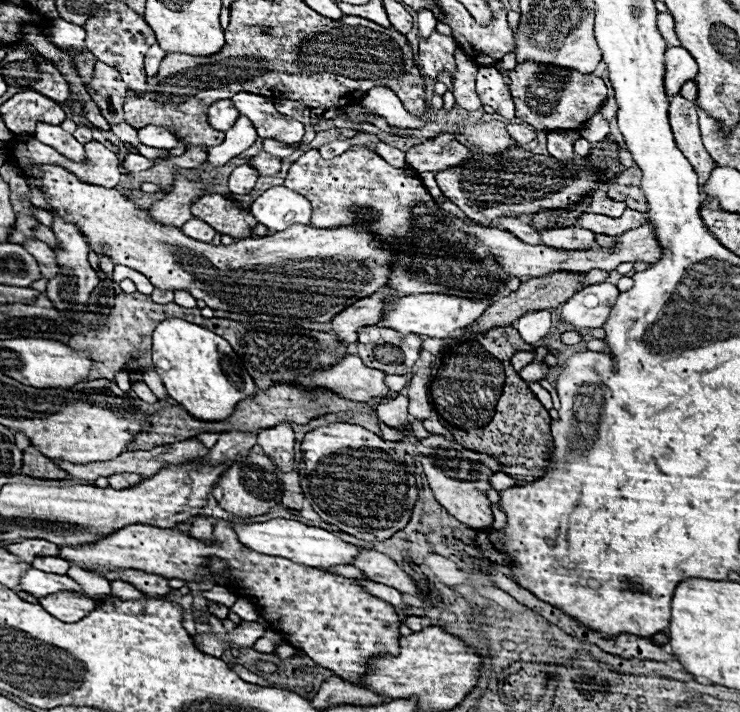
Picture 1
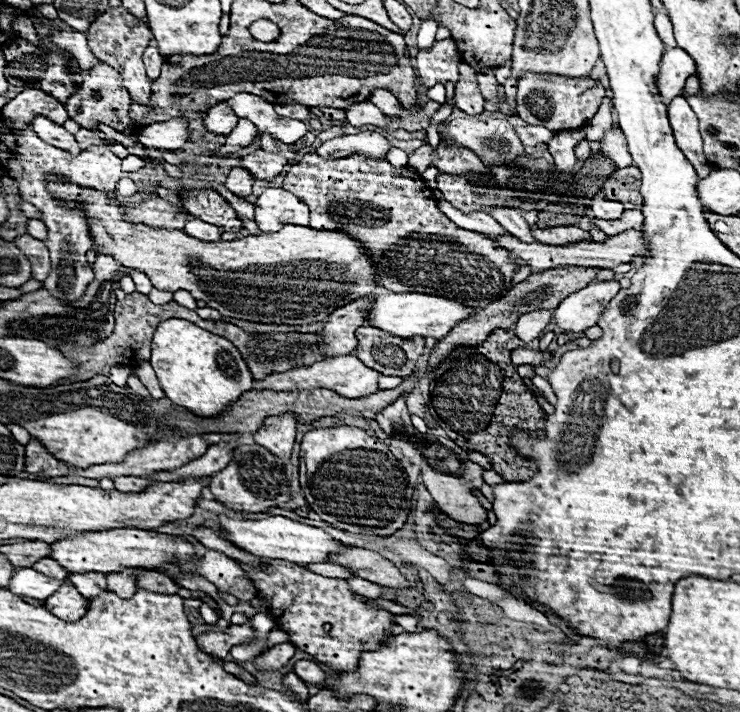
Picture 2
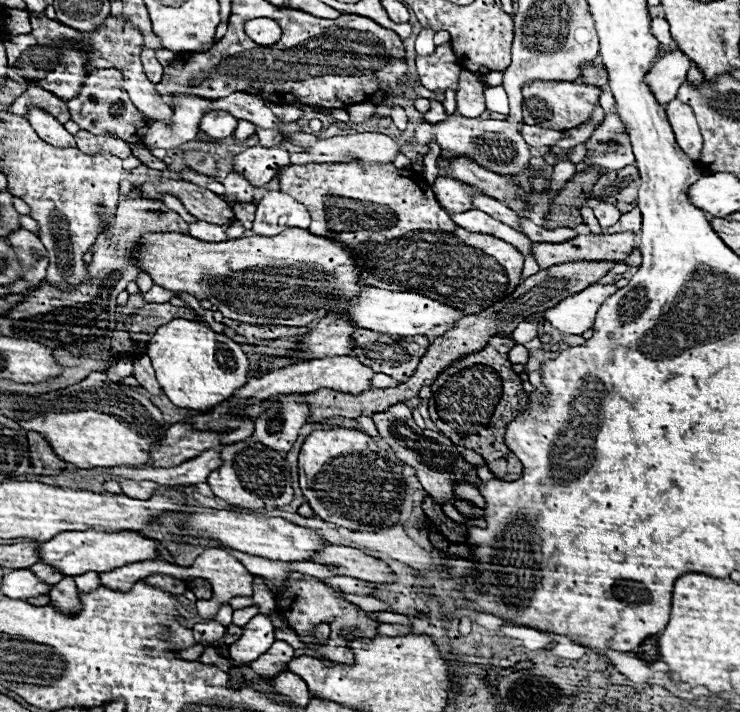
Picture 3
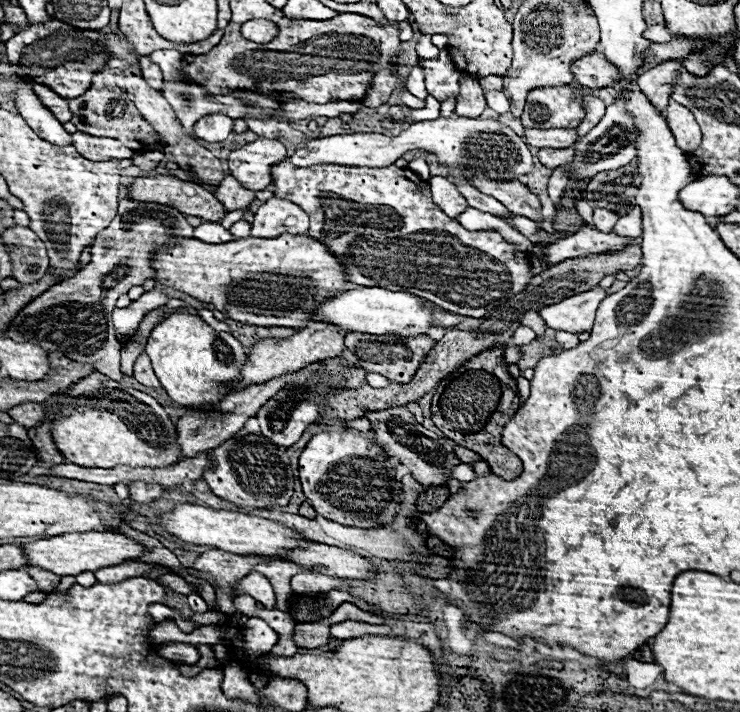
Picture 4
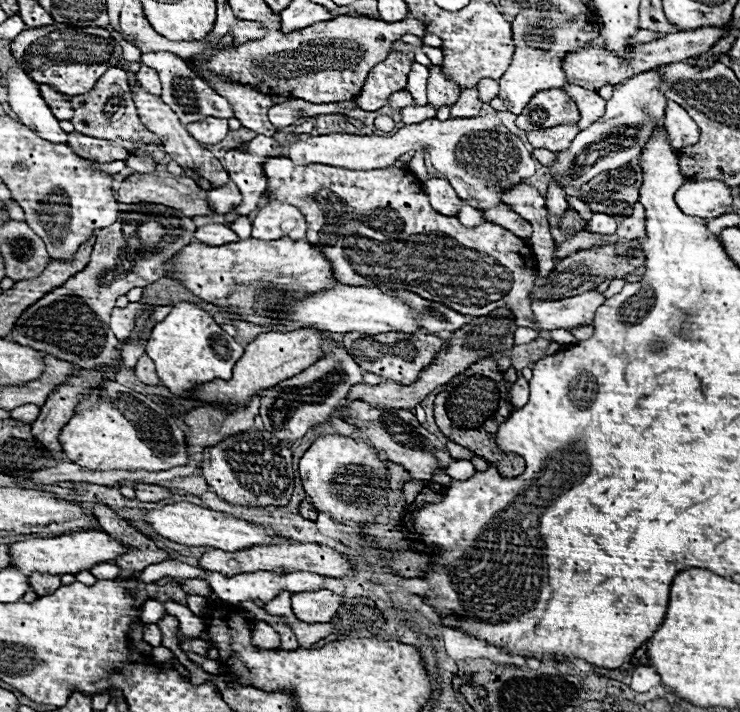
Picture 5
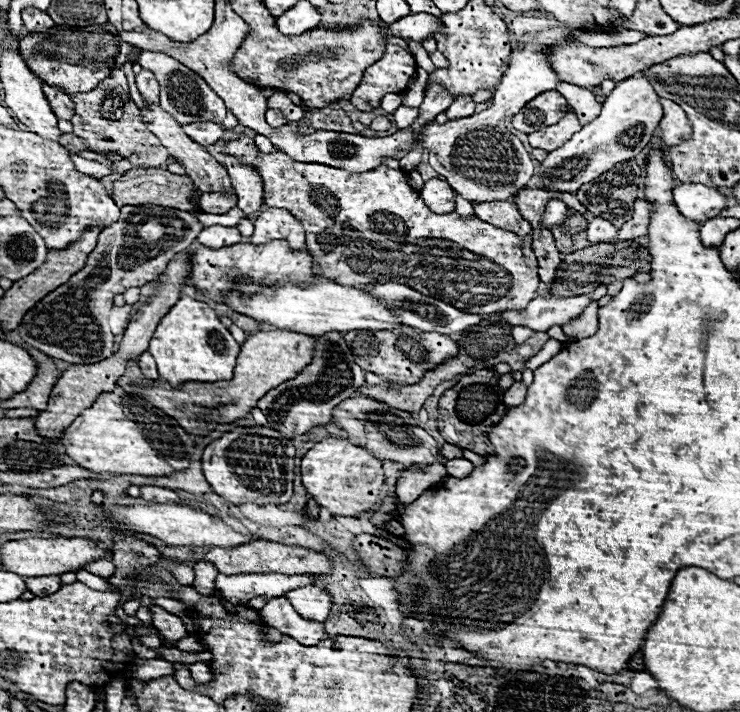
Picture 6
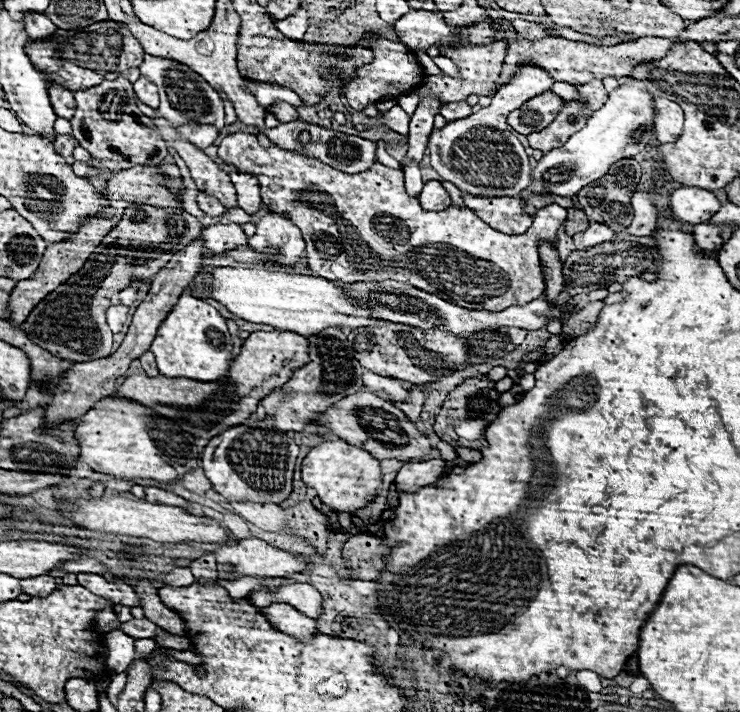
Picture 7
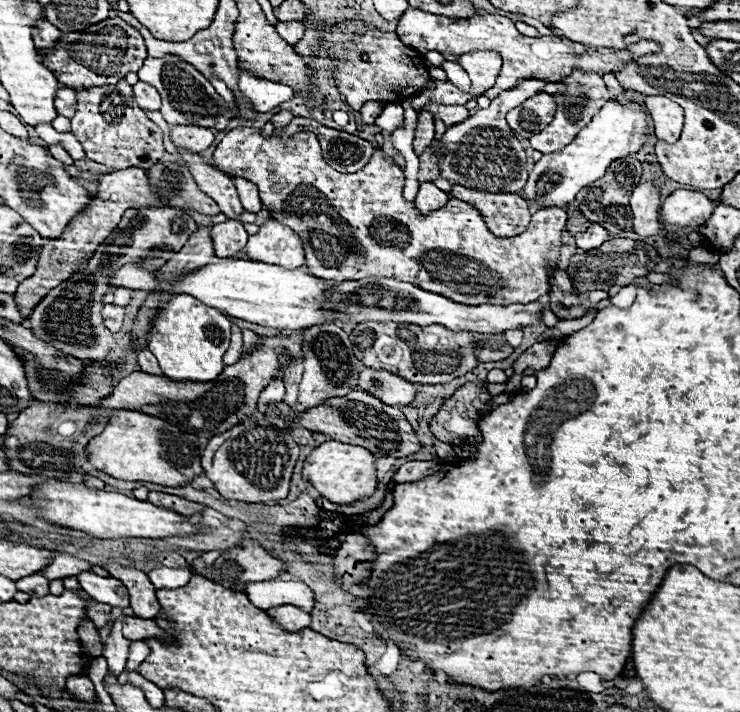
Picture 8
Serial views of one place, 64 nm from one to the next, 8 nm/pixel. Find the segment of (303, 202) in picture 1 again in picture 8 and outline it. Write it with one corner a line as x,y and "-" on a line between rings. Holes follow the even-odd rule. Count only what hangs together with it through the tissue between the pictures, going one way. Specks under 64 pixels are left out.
268,218
260,226
258,234
248,238
246,254
252,260
278,264
290,270
304,264
304,246
300,236
288,230
288,226
282,226
282,222
276,222
276,218

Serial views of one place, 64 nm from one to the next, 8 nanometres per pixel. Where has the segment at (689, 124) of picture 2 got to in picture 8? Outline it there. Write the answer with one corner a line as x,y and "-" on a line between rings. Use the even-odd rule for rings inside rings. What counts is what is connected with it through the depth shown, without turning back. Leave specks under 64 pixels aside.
648,96
644,100
644,106
654,120
658,140
676,142
680,138
682,124
684,124
682,108
664,96

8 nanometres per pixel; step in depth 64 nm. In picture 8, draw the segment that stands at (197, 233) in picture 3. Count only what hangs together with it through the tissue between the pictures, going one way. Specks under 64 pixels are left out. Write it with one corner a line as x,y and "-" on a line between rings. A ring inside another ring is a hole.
226,220
226,222
214,224
210,228
210,238
214,242
216,256
228,258
228,256
236,256
246,246
248,234
246,234
242,222

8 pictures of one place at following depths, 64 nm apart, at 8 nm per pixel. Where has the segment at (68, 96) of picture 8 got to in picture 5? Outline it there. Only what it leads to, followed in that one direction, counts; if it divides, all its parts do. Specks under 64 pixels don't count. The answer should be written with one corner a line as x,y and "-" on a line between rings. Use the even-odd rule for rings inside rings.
40,84
38,86
42,98
48,102
50,110
54,112
54,116
58,120
70,120
72,118
72,108
70,108
70,102
68,102
68,96
56,92
54,88
50,88
48,84

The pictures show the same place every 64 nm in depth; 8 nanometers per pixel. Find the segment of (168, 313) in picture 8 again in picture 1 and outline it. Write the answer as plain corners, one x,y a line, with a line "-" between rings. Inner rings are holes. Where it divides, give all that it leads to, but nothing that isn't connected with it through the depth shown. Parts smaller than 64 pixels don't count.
168,318
156,326
152,342
152,360
168,394
196,420
212,422
212,418
228,418
236,402
252,398
258,392
230,344
202,326

